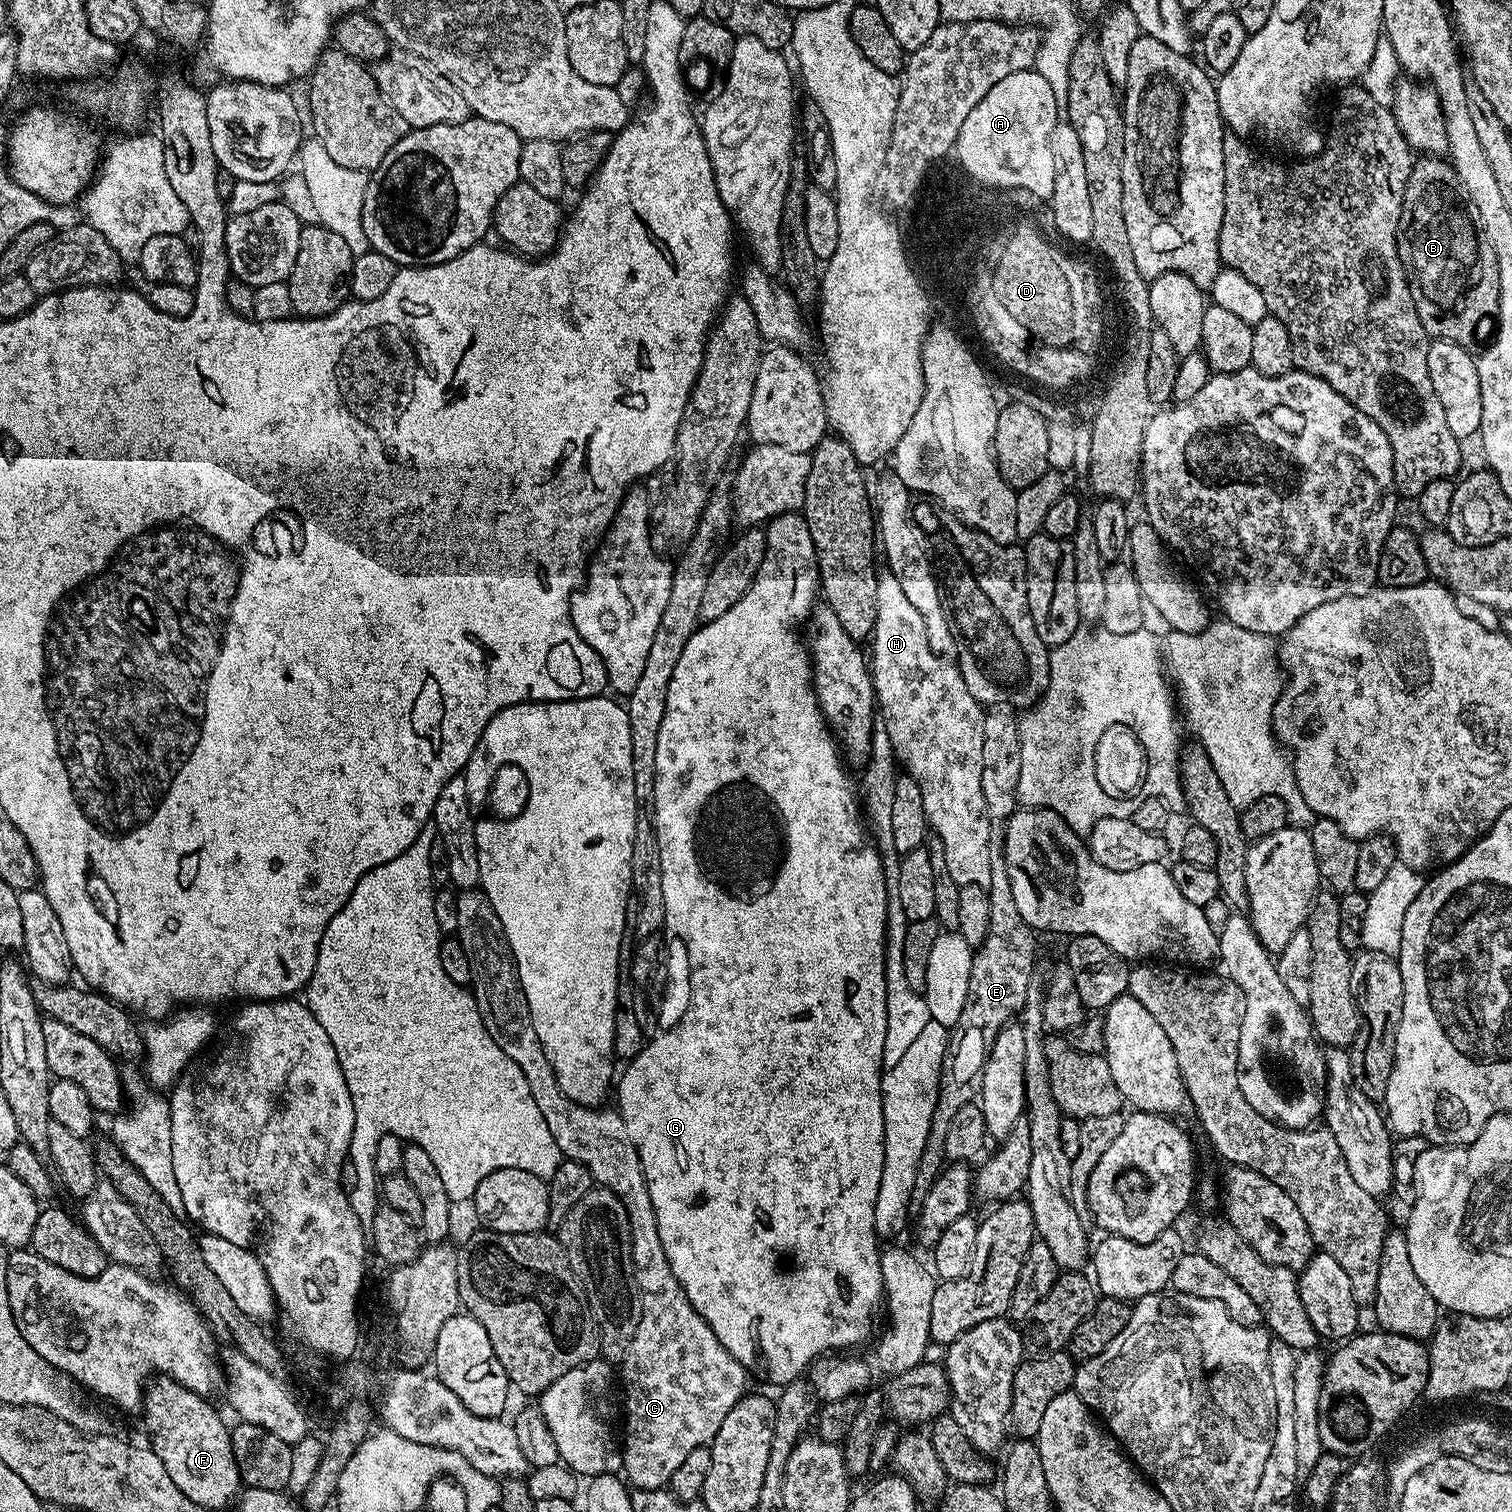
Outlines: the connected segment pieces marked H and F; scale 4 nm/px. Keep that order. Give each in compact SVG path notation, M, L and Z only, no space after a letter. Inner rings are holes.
M887 570L881 571L878 575L878 614L876 615L876 625L870 637L871 644L870 671L872 687L876 690L879 715L885 718L886 730L889 732L890 742L893 743L897 761L902 762L903 767L904 764L908 767L905 768L907 775L913 776L922 789L922 806L926 806L928 827L934 835L942 838L942 850L946 850L946 866L950 870L950 878L954 878L954 882L958 882L960 885L973 884L988 889L990 886L990 830L992 823L988 821L986 798L982 798L982 722L984 721L985 709L974 698L974 694L970 694L970 690L966 690L966 682L960 673L959 663L953 662L947 655L937 654L932 649L926 638L926 626L922 623L922 614L918 614L918 609L907 600L902 586L898 583L898 578L894 578L894 574Z
M157 1375L144 1389L142 1401L142 1413L144 1412L144 1424L152 1435L150 1447L158 1458L162 1458L162 1466L166 1466L166 1474L170 1474L170 1482L190 1498L198 1506L205 1510L212 1508L224 1508L237 1499L242 1488L240 1471L234 1462L234 1450L232 1449L232 1434L229 1425L224 1425L222 1417L216 1413L211 1399L199 1396L194 1390L182 1386L171 1376Z

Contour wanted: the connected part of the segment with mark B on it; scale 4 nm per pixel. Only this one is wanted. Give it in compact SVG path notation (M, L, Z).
M1424 154L1413 163L1402 202L1396 249L1408 277L1410 302L1429 337L1449 340L1469 350L1483 349L1493 339L1500 315L1496 255L1486 247L1464 184L1447 159L1436 154Z

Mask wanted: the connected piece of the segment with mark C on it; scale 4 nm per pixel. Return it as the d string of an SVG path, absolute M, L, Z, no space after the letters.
M464 890L457 895L457 908L458 926L454 935L460 941L462 950L466 950L466 958L470 962L470 991L476 999L478 1014L482 1014L482 1026L490 1030L490 1038L502 1046L506 1058L514 1058L514 1062L518 1062L526 1074L530 1094L534 1094L534 1102L538 1110L542 1110L542 1118L546 1118L546 1126L550 1126L554 1142L558 1142L561 1157L582 1162L582 1166L590 1170L593 1181L599 1187L609 1188L618 1194L622 1206L626 1206L634 1278L640 1291L640 1321L638 1334L634 1334L634 1342L630 1342L630 1350L624 1355L624 1363L618 1372L619 1379L620 1376L624 1379L622 1472L633 1489L664 1488L671 1481L674 1470L686 1462L686 1454L690 1454L690 1450L711 1445L726 1414L730 1414L732 1407L745 1395L744 1367L728 1353L722 1342L718 1342L718 1338L714 1338L714 1330L710 1330L694 1306L690 1306L678 1278L674 1278L674 1270L670 1270L666 1250L662 1250L662 1238L658 1238L658 1218L654 1218L654 1202L650 1202L650 1190L638 1158L633 1129L626 1126L619 1111L607 1112L604 1106L587 1108L585 1104L566 1098L558 1086L556 1075L552 1073L550 1062L542 1050L542 1042L538 1042L538 1034L534 1031L530 1006L516 969L516 959L502 930L502 922L498 922L498 914L494 914L494 906L490 906L483 890Z

